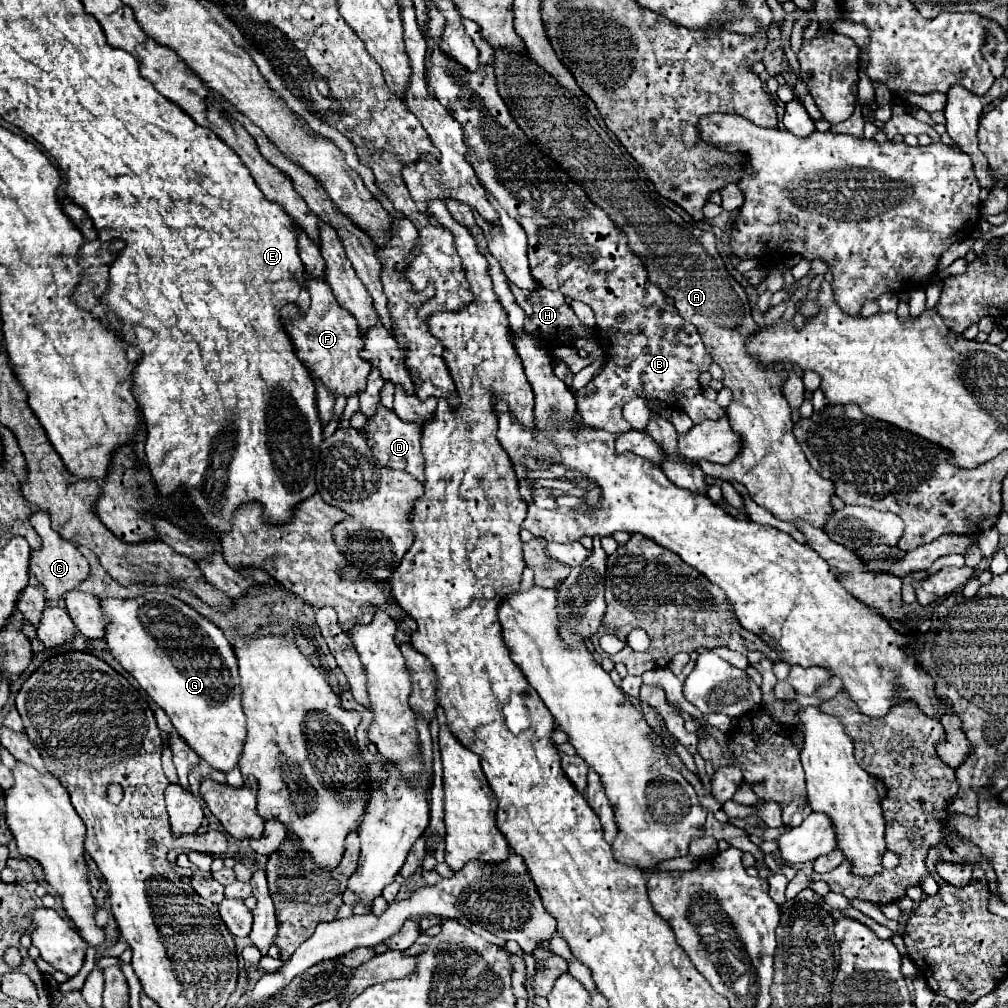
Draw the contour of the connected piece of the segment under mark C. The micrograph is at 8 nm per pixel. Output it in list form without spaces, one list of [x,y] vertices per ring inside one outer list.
[[[36,512],[30,518],[30,524],[38,532],[42,540],[42,548],[32,552],[30,558],[30,584],[32,586],[42,586],[46,590],[48,600],[58,600],[64,598],[68,592],[76,590],[80,582],[84,582],[90,576],[90,564],[88,560],[78,552],[74,542],[62,540],[62,536],[50,528],[50,518],[44,512]]]

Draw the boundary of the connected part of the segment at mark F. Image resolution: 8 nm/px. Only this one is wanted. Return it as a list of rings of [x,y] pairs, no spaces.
[[[308,280],[308,292],[312,296],[312,304],[308,310],[300,310],[294,304],[286,304],[280,310],[286,330],[296,346],[298,358],[306,364],[312,378],[320,380],[332,392],[332,396],[350,398],[358,392],[364,392],[370,366],[360,358],[364,340],[360,336],[356,318],[338,304],[336,296],[324,280]]]

